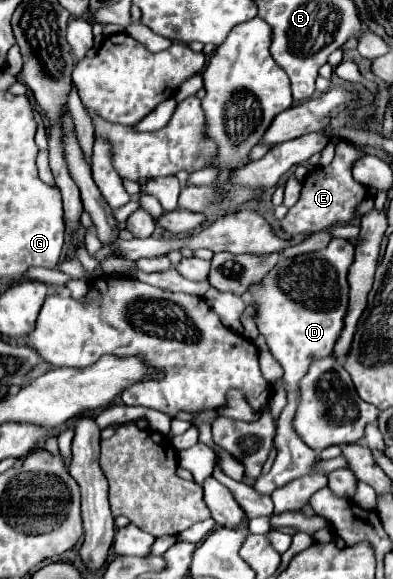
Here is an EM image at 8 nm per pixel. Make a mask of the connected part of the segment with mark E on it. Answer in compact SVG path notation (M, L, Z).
M348 140L336 142L336 156L328 166L316 166L304 180L300 200L288 210L282 220L282 228L288 236L296 236L300 232L318 232L330 228L334 224L348 224L356 220L356 208L366 198L366 186L356 182L350 174L354 162L366 156L366 152L354 146Z

